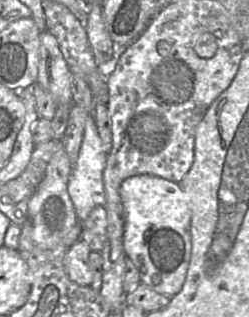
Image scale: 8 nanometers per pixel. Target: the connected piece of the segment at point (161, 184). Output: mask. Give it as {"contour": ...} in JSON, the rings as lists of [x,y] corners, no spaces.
{"contour":[[[140,174],[122,182],[120,197],[125,209],[123,244],[127,256],[138,269],[143,284],[156,293],[172,298],[182,289],[191,258],[191,209],[185,193],[177,182]]]}

